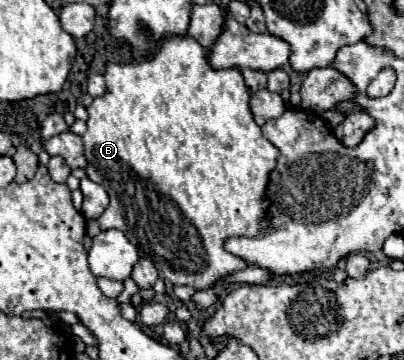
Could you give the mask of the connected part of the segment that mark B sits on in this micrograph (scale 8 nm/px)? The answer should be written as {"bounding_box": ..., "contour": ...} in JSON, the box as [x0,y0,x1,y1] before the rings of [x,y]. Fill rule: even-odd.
{"bounding_box":[82,37,278,291],"contour":[[[170,37],[164,41],[162,49],[156,53],[156,57],[152,61],[134,61],[128,65],[108,63],[108,69],[104,73],[106,93],[102,97],[96,97],[94,103],[88,107],[88,115],[90,115],[86,121],[88,129],[82,135],[84,157],[88,161],[88,165],[86,165],[88,179],[102,185],[110,197],[108,209],[98,219],[100,229],[102,231],[106,231],[106,229],[122,231],[138,247],[138,251],[144,257],[154,261],[156,269],[164,275],[164,279],[168,279],[172,285],[190,285],[198,291],[210,289],[218,281],[222,281],[224,277],[248,267],[244,259],[240,259],[224,249],[224,243],[230,237],[260,237],[260,235],[270,233],[274,229],[274,225],[270,221],[270,201],[266,199],[266,189],[268,189],[268,181],[270,181],[270,171],[274,171],[276,157],[278,157],[278,149],[262,135],[260,127],[252,119],[252,113],[248,107],[250,93],[244,85],[242,73],[234,67],[214,71],[208,65],[206,53],[208,53],[208,49],[204,49],[200,43],[192,41],[192,37]]]}

